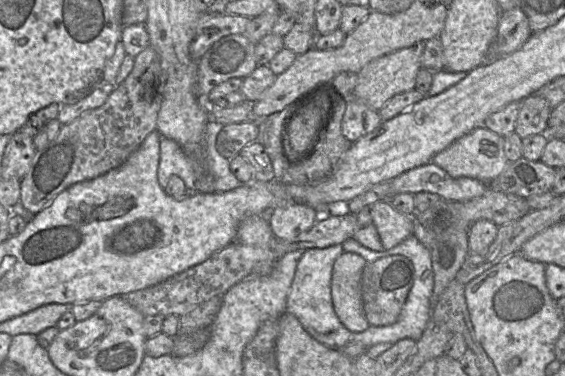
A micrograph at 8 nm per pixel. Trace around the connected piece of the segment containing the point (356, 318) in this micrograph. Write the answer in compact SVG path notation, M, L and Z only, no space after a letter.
M343 252L333 264L332 305L340 322L352 332L363 332L370 326L363 311L360 288L366 263L358 254Z

